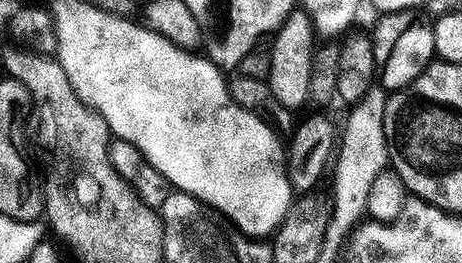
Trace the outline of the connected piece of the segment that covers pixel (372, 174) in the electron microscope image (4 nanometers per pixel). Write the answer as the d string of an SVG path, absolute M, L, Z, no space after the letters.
M372 88L360 102L354 103L347 114L347 123L343 126L343 143L337 146L334 157L333 186L331 196L339 196L339 210L330 207L329 216L334 218L339 228L354 227L366 213L366 202L363 194L369 194L367 186L371 186L378 174L386 169L387 145L385 136L379 138L379 129L383 127L383 105L387 102L387 94L382 89Z

